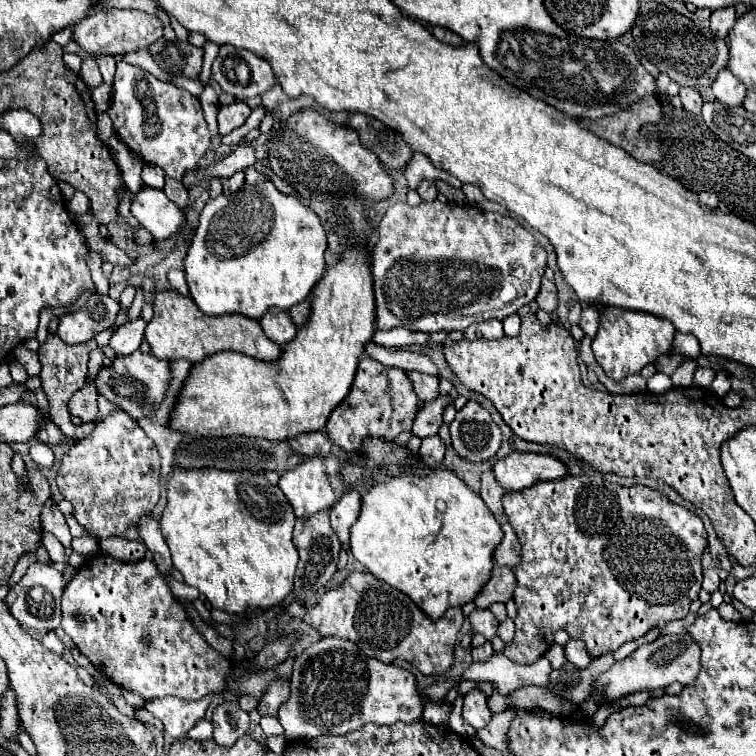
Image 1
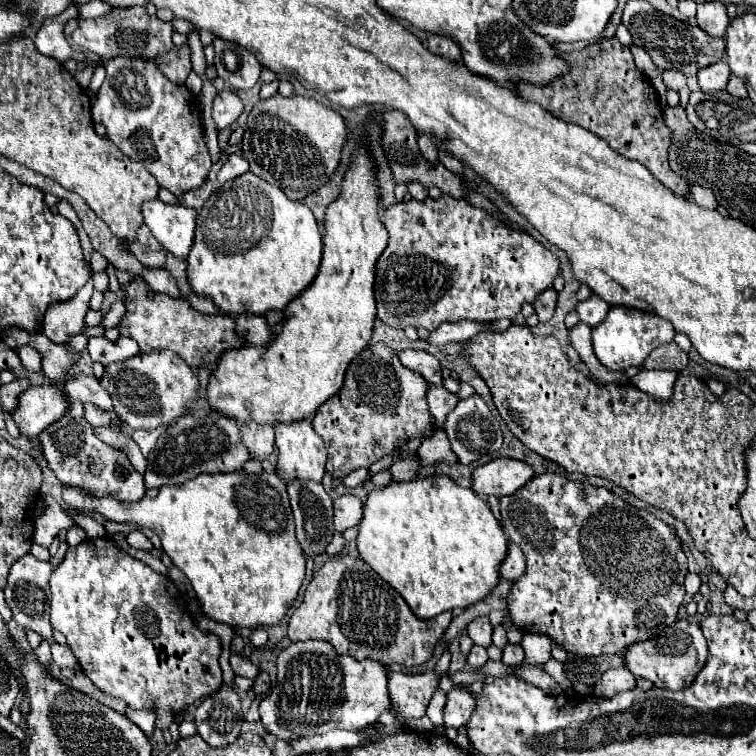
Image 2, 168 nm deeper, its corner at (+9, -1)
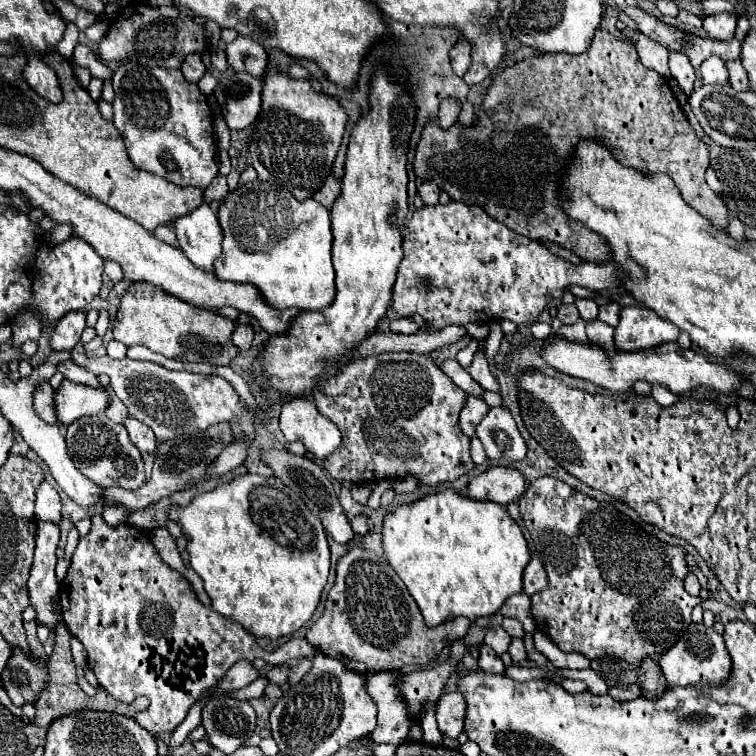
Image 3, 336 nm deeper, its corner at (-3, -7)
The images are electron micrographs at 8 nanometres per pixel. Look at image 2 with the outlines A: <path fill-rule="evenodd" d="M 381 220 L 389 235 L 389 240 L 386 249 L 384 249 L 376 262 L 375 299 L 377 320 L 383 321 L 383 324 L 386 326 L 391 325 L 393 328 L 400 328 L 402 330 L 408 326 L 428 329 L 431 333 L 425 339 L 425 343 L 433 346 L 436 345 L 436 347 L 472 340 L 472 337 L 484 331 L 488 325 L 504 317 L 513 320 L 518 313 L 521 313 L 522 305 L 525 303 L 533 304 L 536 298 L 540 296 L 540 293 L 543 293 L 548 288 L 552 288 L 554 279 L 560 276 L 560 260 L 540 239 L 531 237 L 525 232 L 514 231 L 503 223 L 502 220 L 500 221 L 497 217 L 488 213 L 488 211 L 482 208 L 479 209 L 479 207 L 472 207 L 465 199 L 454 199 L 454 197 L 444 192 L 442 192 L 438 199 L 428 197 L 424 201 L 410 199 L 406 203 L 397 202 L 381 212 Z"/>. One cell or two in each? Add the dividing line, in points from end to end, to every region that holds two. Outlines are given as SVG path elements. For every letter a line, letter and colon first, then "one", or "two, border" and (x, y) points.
A: two, border (487, 325), (484, 322), (463, 319), (442, 323), (430, 331)

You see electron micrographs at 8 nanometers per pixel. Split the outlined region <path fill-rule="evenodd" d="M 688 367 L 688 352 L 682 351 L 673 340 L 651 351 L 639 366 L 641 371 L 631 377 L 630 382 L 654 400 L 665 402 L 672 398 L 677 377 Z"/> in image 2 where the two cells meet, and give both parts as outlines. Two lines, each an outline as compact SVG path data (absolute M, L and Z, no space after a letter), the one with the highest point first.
M674 340L656 347L639 366L641 370L672 370L679 373L686 371L688 367L690 367L688 352L682 351Z
M641 370L630 382L646 395L659 402L672 398L674 384L680 373L672 370Z

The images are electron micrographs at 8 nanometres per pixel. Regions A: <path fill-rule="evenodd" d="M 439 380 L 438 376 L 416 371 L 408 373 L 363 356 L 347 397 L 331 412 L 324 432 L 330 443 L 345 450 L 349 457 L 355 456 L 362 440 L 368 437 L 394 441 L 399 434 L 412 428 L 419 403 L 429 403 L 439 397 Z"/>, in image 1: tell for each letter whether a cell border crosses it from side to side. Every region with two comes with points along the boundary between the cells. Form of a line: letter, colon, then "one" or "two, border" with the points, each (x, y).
A: two, border (407, 372), (407, 379), (412, 385), (412, 390), (419, 402)

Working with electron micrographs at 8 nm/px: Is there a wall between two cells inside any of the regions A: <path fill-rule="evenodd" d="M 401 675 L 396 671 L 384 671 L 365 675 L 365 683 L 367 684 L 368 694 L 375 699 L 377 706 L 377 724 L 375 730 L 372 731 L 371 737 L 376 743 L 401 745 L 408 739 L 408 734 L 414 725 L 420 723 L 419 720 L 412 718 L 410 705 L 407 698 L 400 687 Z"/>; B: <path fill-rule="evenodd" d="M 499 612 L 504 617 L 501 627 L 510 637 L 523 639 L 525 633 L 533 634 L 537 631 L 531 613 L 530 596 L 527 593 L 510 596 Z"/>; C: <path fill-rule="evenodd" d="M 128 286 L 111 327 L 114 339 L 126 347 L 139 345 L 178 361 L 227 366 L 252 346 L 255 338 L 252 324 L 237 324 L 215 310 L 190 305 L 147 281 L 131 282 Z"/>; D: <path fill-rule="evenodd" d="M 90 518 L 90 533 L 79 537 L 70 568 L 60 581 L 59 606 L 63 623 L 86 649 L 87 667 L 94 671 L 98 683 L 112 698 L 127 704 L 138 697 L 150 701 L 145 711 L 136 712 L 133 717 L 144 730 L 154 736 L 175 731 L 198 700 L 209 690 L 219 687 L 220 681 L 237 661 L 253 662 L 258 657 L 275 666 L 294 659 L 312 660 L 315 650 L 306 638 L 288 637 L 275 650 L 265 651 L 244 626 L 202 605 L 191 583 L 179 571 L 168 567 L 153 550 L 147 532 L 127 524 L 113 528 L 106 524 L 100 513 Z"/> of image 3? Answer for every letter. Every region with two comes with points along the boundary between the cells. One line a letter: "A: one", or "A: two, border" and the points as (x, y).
A: one
B: two, border (504, 618), (515, 618), (522, 625), (525, 632)
C: two, border (237, 324), (231, 332), (231, 340), (240, 352)
D: one

